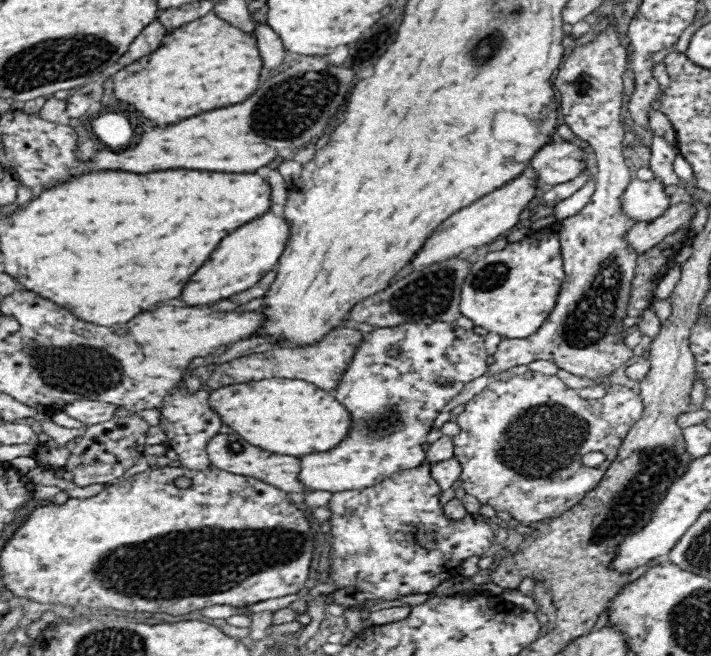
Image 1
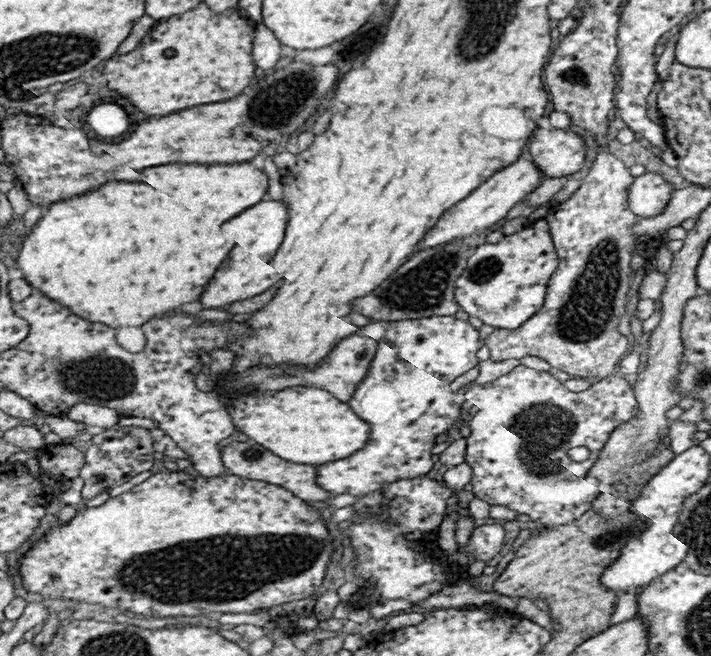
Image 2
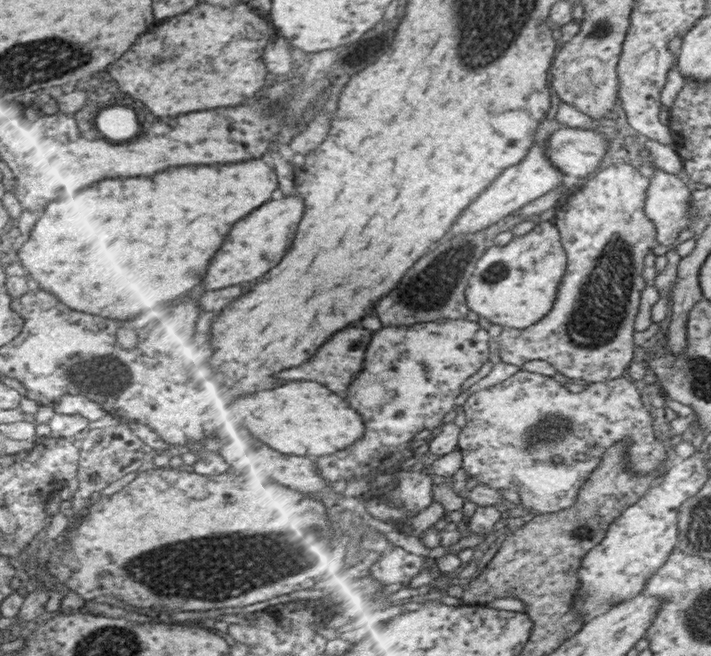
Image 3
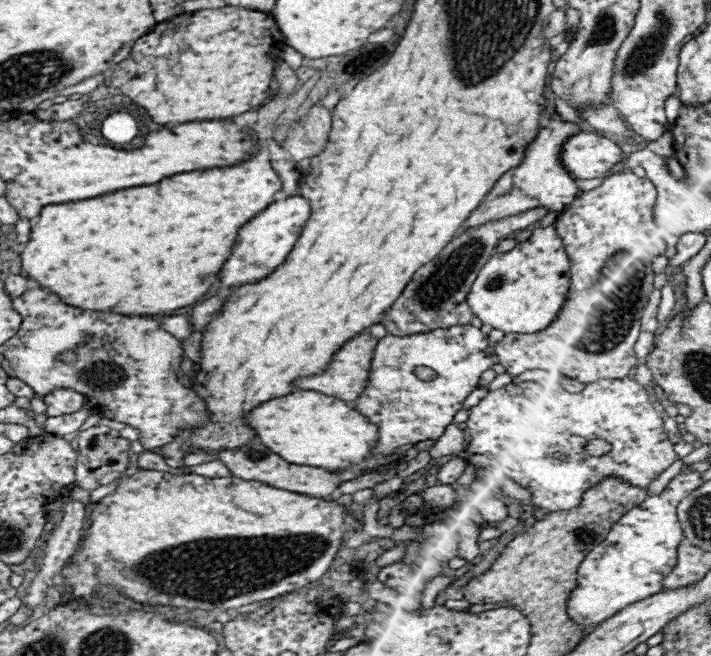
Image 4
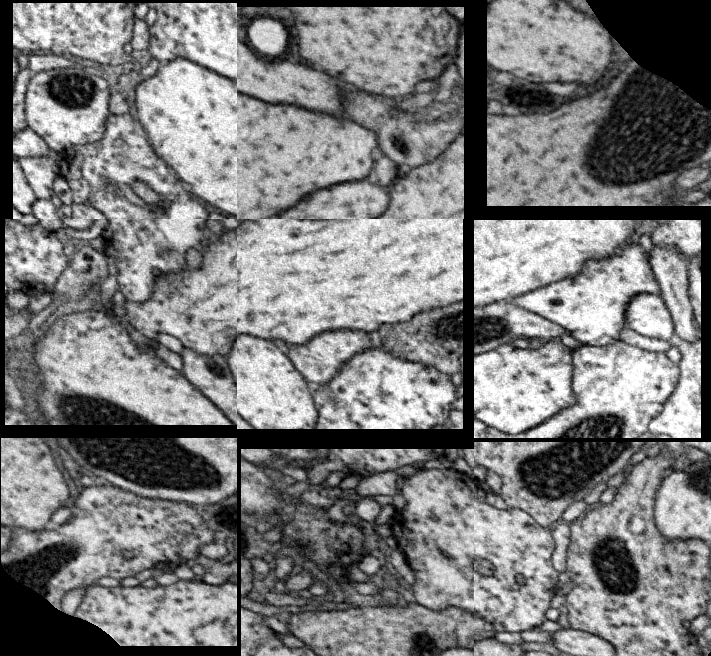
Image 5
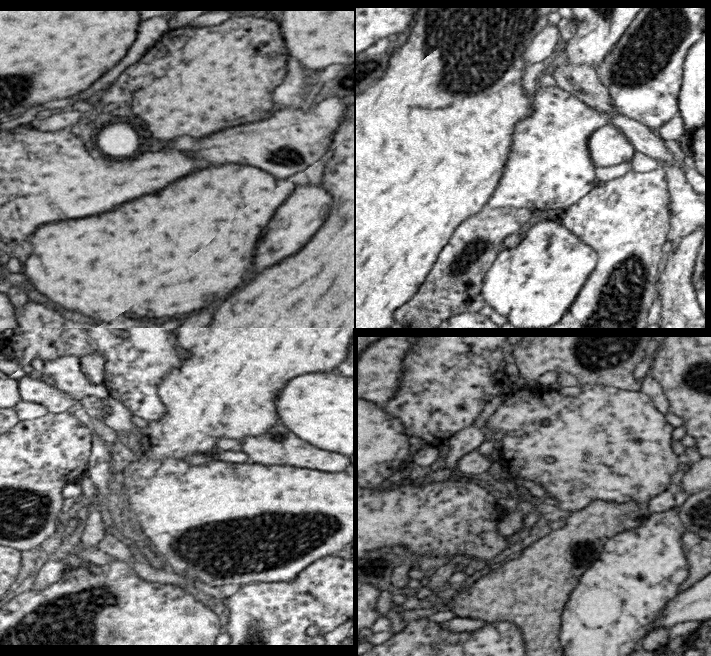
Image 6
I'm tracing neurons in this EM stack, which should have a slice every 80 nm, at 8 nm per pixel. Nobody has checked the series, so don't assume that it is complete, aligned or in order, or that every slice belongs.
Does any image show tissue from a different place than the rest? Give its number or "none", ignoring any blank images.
none

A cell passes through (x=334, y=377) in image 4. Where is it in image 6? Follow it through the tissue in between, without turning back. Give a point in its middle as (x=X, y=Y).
(x=375, y=378)

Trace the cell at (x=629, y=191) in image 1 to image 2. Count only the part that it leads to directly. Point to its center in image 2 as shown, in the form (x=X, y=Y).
(x=648, y=196)

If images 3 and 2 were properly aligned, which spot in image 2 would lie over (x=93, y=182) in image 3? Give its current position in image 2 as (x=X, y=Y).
(x=105, y=191)

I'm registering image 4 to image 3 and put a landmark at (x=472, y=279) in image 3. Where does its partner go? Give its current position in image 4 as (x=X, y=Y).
(x=472, y=286)

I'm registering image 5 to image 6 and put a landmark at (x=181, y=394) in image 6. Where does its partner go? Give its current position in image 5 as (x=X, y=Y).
(x=165, y=285)

